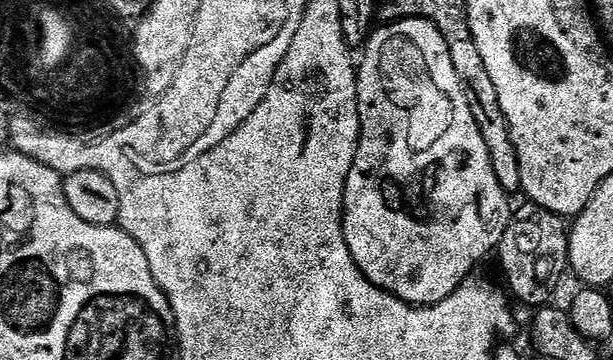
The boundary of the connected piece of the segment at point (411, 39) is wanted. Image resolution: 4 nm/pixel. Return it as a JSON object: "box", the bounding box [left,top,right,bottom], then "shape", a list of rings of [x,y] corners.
{"box":[343,20,513,306],"shape":[[[397,20],[386,26],[376,27],[362,52],[363,61],[360,59],[357,64],[359,145],[355,161],[349,170],[349,178],[345,182],[343,237],[349,246],[349,254],[353,254],[353,262],[357,262],[361,274],[365,274],[365,278],[369,278],[373,286],[384,288],[390,296],[412,306],[436,304],[449,298],[449,294],[453,294],[474,273],[471,271],[490,252],[492,255],[498,249],[505,230],[511,225],[513,204],[507,201],[510,200],[509,194],[501,186],[501,182],[497,182],[497,174],[493,174],[493,162],[489,162],[485,138],[481,138],[481,130],[477,130],[477,122],[473,122],[473,110],[469,110],[465,90],[457,78],[457,70],[453,70],[453,58],[449,58],[449,46],[445,46],[441,30],[437,30],[437,26],[433,26],[433,22],[428,20]]]}

